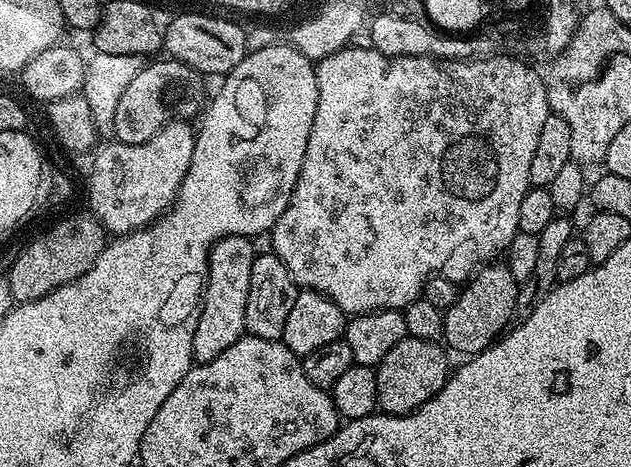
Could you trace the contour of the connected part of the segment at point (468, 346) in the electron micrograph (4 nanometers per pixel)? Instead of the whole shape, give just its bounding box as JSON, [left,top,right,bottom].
[443,261,519,357]

